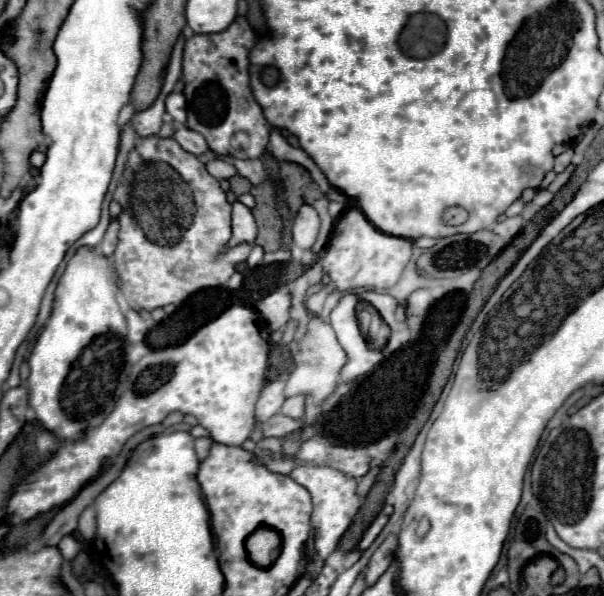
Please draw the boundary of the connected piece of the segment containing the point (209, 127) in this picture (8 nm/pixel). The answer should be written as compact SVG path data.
M237 18L219 34L193 34L185 42L183 94L187 98L187 126L203 134L209 148L219 156L259 158L269 142L271 126L249 88L249 50L253 46L255 32L247 18Z

